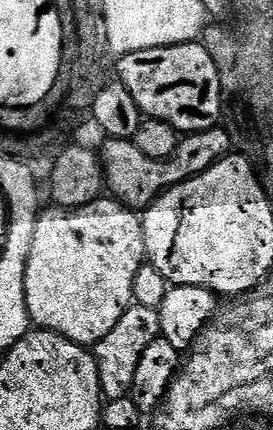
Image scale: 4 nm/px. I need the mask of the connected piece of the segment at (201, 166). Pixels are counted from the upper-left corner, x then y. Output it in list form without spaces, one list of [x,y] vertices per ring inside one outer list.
[[[225,126],[210,127],[207,131],[196,131],[179,138],[173,156],[167,159],[153,159],[142,153],[137,145],[128,139],[106,139],[100,147],[100,158],[104,172],[104,183],[109,194],[131,209],[145,209],[155,199],[177,183],[204,173],[219,159],[225,159],[232,151],[232,135]]]

